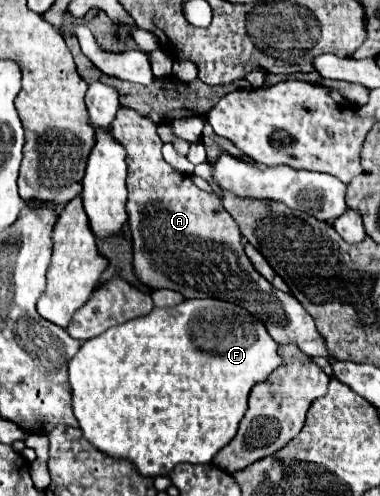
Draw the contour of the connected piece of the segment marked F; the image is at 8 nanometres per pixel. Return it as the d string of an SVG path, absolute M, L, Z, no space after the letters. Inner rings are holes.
M191 298L179 306L153 308L147 316L83 342L69 362L69 382L79 426L95 448L113 458L131 460L143 476L165 476L181 462L209 464L235 436L251 388L283 364L264 324L243 306L217 298Z

